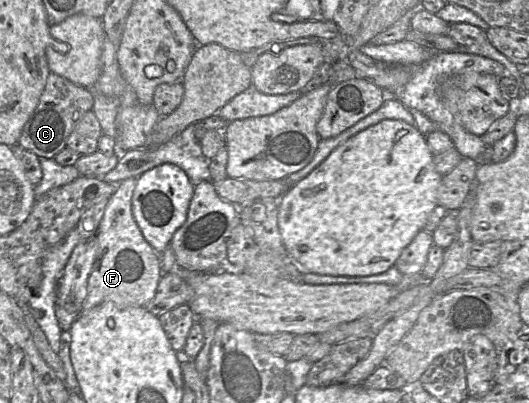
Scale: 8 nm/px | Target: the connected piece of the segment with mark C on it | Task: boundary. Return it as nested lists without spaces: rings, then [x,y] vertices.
[[[50,72],[39,103],[26,122],[17,144],[39,158],[54,158],[67,145],[75,124],[87,111],[92,110],[94,97],[91,89]]]

